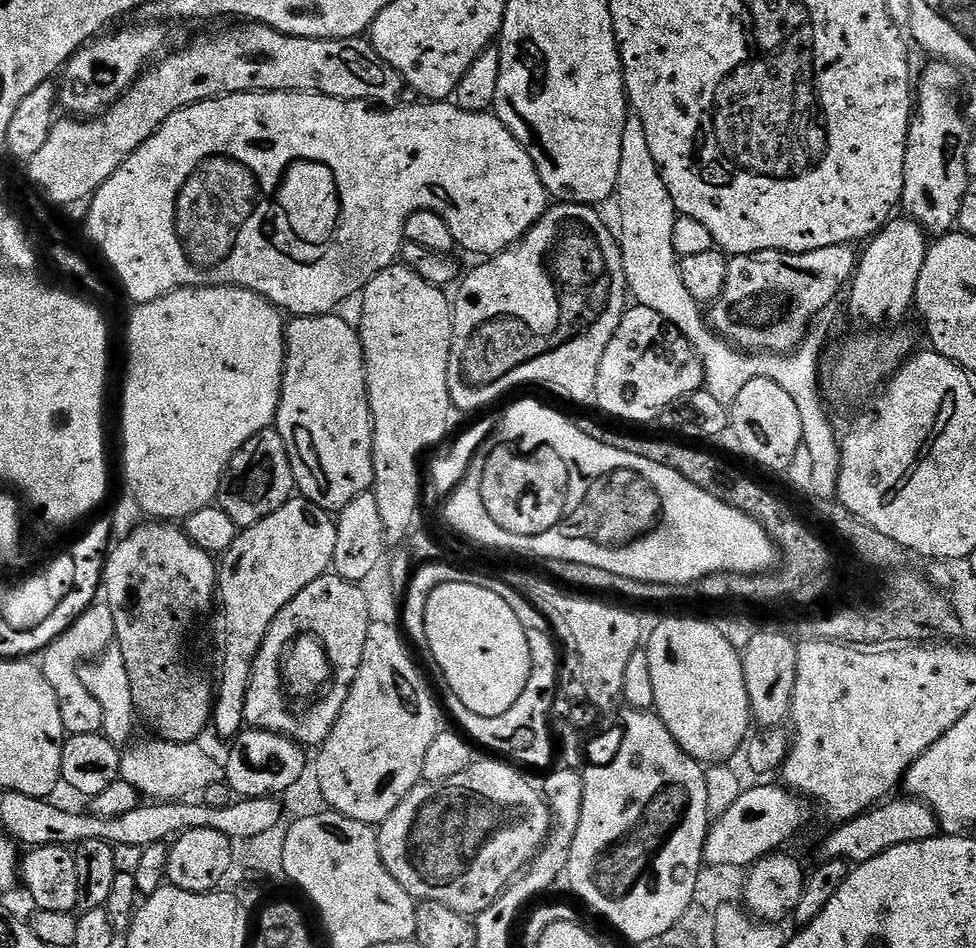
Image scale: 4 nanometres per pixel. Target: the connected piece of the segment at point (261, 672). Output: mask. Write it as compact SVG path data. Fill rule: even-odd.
M335 574L319 576L310 582L310 586L306 586L306 590L302 590L302 594L298 594L298 598L290 601L278 613L278 618L270 622L270 630L266 630L262 650L258 650L258 658L254 658L250 686L246 690L245 725L263 732L290 736L305 750L319 749L326 738L330 738L330 730L334 730L334 722L338 722L338 714L342 714L342 706L346 706L354 678L358 678L362 650L366 650L366 634L372 624L366 595L359 583L343 580ZM302 636L312 636L324 648L329 658L331 681L323 695L313 699L305 712L296 713L288 709L290 700L286 695L282 665L286 653Z

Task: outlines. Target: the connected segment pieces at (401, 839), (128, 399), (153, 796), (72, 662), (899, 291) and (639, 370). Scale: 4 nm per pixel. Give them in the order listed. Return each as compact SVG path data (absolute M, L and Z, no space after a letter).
M500 758L488 759L492 760L477 759L462 774L446 778L446 782L417 784L378 825L378 850L394 882L417 902L442 902L442 906L450 906L450 910L469 918L486 911L531 864L553 826L543 791L528 784L519 767Z
M177 288L175 292L166 294L154 302L135 305L131 310L133 311L132 317L128 320L128 377L124 380L124 480L128 483L126 485L127 491L132 492L136 497L145 517L155 518L160 522L184 522L188 517L194 515L196 511L200 511L211 505L217 499L224 471L226 471L228 463L242 449L242 446L245 446L246 442L249 442L250 438L254 438L260 431L266 431L266 429L275 425L276 411L280 405L280 391L282 390L282 382L284 381L286 316L280 309L273 306L266 297L254 294L245 288Z
M152 738L149 744L136 744L133 748L124 748L120 757L120 779L130 782L134 790L140 792L141 797L148 802L180 802L191 792L203 793L206 786L225 783L224 764L216 761L206 749L203 743L179 744L178 742L166 742L159 738Z
M106 602L91 604L81 616L56 639L51 646L44 649L38 660L38 667L44 673L46 682L50 682L50 690L54 690L54 698L58 698L58 710L62 714L62 726L68 736L78 734L101 734L102 706L86 686L82 686L80 670L85 662L95 661L103 656L107 648L113 647L116 638L114 630L114 614L110 614L110 606Z
M893 218L867 241L868 249L862 252L856 265L856 274L850 281L850 293L848 308L856 320L864 324L873 324L873 329L884 330L889 326L900 326L900 323L911 313L916 299L916 287L918 286L918 274L922 274L922 262L926 262L926 254L930 243L929 237L923 228L911 218Z
M636 304L625 311L610 346L606 346L606 354L602 354L594 404L608 416L648 424L659 421L664 411L703 388L704 367L694 346L662 314Z

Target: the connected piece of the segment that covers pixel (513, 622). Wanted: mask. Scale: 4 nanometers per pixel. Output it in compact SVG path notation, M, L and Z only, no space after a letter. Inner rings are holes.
M457 578L446 586L438 586L426 602L426 638L427 651L432 651L432 660L440 667L448 692L458 694L458 702L474 714L494 718L506 714L514 702L526 690L530 678L530 646L528 645L528 628L523 624L521 613L510 610L506 601L498 598L491 590L478 586L475 582Z

